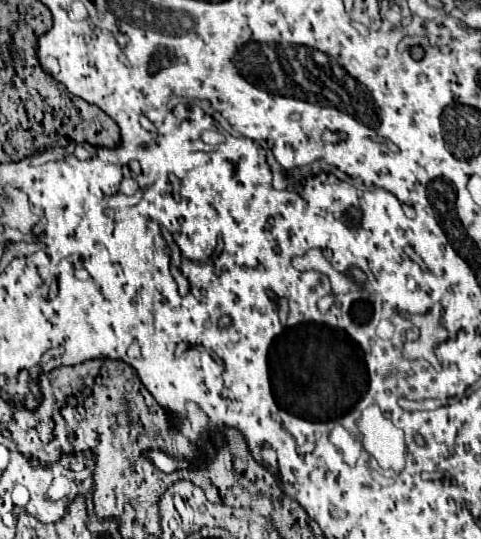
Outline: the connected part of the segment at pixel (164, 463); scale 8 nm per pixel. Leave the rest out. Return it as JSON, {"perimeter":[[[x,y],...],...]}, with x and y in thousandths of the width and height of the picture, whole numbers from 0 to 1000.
{"perimeter":[[[312,833],[312,837],[299,837],[295,844],[308,848],[308,852],[312,852],[333,874],[341,874],[341,878],[358,878],[358,874],[366,874],[366,870],[378,870],[378,866],[374,866],[374,855],[362,852],[362,848],[353,848],[353,844],[341,840],[341,837],[320,837],[320,833]]]}

